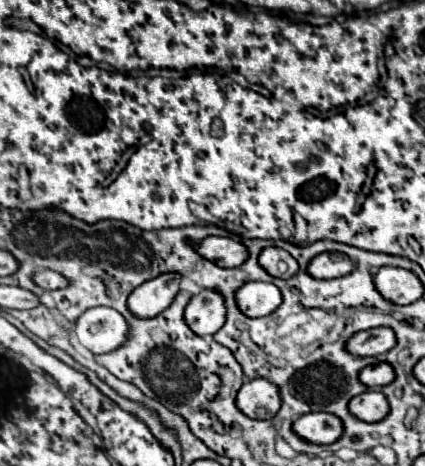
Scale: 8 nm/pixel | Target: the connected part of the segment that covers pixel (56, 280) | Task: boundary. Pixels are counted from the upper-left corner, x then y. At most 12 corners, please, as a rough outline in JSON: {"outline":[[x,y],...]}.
{"outline":[[54,270],[36,274],[34,282],[48,290],[60,290],[70,284]]}

